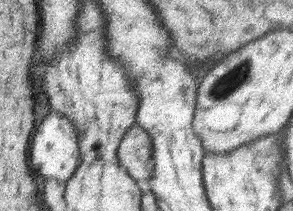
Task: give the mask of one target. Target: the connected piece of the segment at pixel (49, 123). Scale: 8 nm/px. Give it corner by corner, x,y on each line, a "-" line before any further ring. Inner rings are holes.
51,112
44,118
37,128
37,133
33,136
32,145
32,168
39,176
45,180
55,180
55,182
67,182
73,177
80,162
80,144
76,136
76,128
58,113

